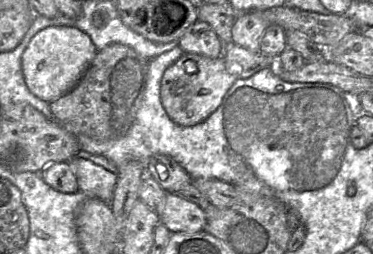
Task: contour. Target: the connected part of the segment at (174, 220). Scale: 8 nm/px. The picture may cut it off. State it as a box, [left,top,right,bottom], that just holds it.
[154,192,205,233]

